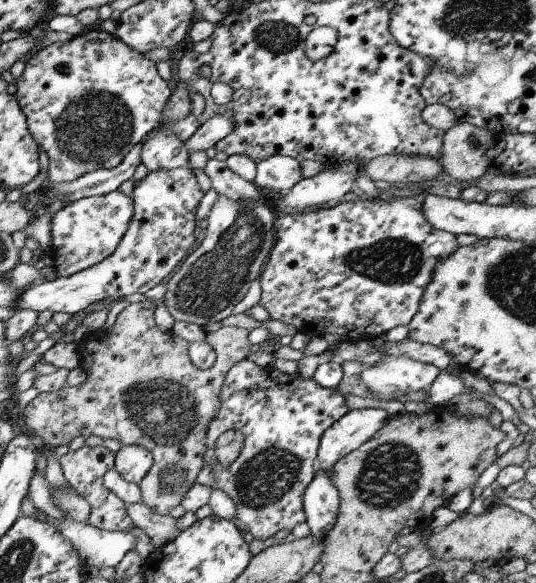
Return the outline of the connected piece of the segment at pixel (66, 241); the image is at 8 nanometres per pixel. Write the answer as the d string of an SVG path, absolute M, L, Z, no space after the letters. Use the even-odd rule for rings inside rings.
M118 190L66 203L60 210L54 212L49 222L51 243L46 252L54 262L51 269L56 276L72 276L112 255L126 232L132 213L132 199Z

